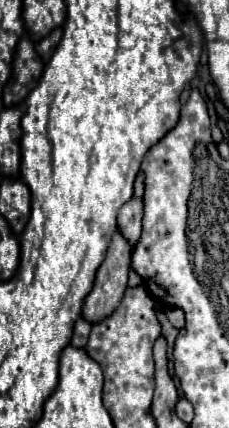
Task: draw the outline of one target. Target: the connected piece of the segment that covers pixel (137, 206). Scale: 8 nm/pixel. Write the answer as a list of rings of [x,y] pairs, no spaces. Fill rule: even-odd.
[[[130,199],[118,211],[118,229],[122,237],[130,243],[132,251],[140,239],[140,227],[142,227],[142,199]]]

